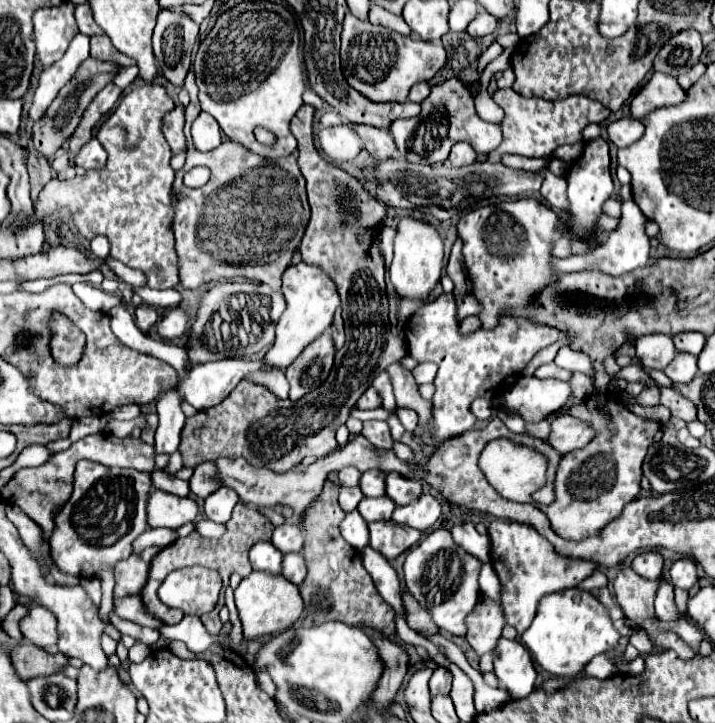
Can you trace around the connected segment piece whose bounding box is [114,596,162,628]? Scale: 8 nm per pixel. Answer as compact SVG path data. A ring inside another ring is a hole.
M114 596L114 612L124 620L132 620L142 626L150 626L150 628L162 626L160 620L156 620L152 614L146 612L140 596L126 596L124 600L116 600L116 596Z

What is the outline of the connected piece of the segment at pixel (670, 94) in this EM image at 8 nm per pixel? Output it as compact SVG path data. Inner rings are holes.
M654 72L652 78L632 98L630 112L634 118L642 120L648 112L662 106L670 106L670 104L680 104L684 98L686 98L686 92L680 88L674 76Z

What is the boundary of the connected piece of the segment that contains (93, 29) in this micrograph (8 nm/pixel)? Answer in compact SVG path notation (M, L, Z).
M76 18L76 22L78 22L80 32L84 32L84 34L88 34L88 36L104 34L104 32L102 32L102 28L94 22L94 18Z

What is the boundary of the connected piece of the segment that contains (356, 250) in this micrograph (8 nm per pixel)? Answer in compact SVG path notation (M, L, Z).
M304 104L290 124L292 134L298 140L298 166L306 178L312 208L310 222L300 242L300 252L306 264L324 268L338 288L346 346L336 354L326 382L298 402L288 398L278 400L264 386L240 382L220 404L186 418L178 450L184 466L188 468L196 468L206 460L216 460L222 456L242 456L252 466L264 466L272 472L286 472L300 464L306 456L324 458L338 448L334 434L338 426L348 420L358 398L372 386L372 380L384 368L388 368L388 364L394 364L406 356L404 338L390 332L388 300L384 290L386 270L378 248L378 234L372 232L372 226L378 228L380 220L384 220L386 208L354 176L322 160L312 140L312 116L314 108Z

